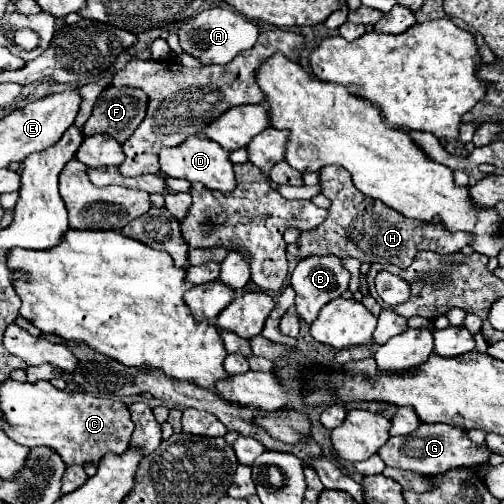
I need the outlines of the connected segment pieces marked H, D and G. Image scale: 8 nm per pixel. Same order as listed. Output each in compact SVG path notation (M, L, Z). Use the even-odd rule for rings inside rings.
M323 166L319 170L321 174L321 194L331 200L331 206L327 208L329 216L327 220L313 230L301 232L299 240L295 244L287 246L287 252L295 258L307 258L313 254L335 254L339 258L351 256L357 258L361 264L395 264L399 268L407 268L415 254L419 250L431 250L441 256L459 252L463 246L471 244L471 234L467 232L449 232L445 224L437 218L429 224L421 224L419 220L411 220L403 216L401 212L395 212L393 208L387 208L387 204L379 200L371 200L369 196L363 196L351 180L351 174L347 174L341 166Z
M191 136L191 140L185 140L175 148L163 148L159 160L161 160L161 172L171 178L201 182L203 186L221 192L231 192L235 188L235 176L233 176L233 164L229 160L229 152L207 138Z
M421 424L411 436L391 436L381 448L379 456L387 466L411 470L425 476L437 476L459 466L479 466L485 464L491 450L487 446L475 446L467 432L461 428L451 428L447 424Z

